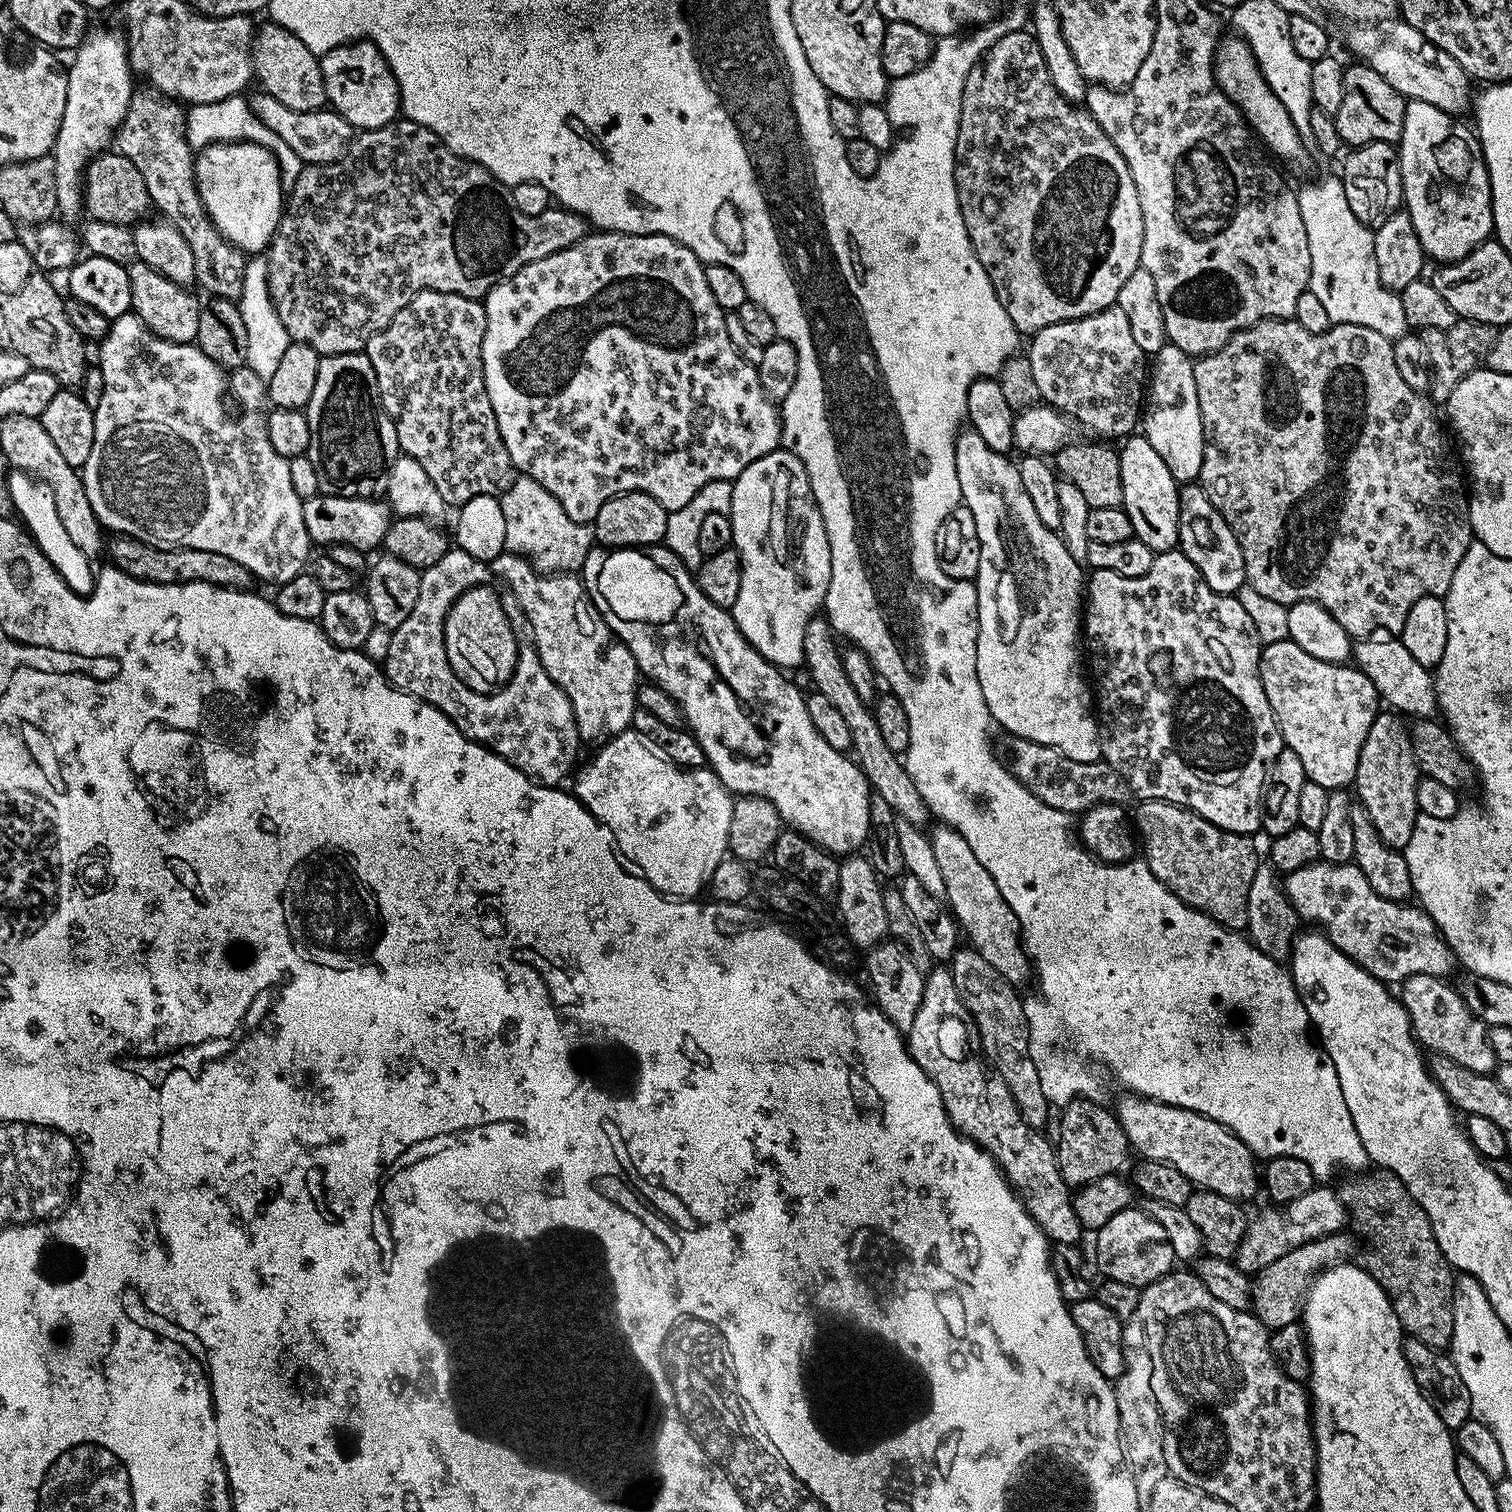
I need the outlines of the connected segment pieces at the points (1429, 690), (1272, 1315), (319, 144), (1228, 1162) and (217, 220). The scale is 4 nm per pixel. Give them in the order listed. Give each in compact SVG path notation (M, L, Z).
M1373 634L1357 639L1354 644L1354 664L1366 674L1366 678L1370 678L1370 682L1374 682L1377 697L1383 703L1385 700L1389 709L1400 714L1406 712L1411 718L1432 718L1437 715L1433 673L1414 658L1400 638L1385 638L1383 635Z
M1347 1231L1335 1232L1333 1236L1324 1236L1320 1240L1311 1240L1290 1254L1282 1254L1278 1262L1270 1262L1261 1272L1251 1277L1252 1282L1252 1315L1264 1324L1265 1328L1275 1330L1297 1323L1302 1312L1304 1297L1313 1280L1333 1264L1342 1264L1353 1259L1358 1240Z
M256 90L250 96L252 113L262 121L304 164L333 164L335 160L341 160L348 155L349 147L354 139L354 129L346 118L331 110L317 110L315 112L303 112L302 110L290 110L290 106L282 106L278 98L274 98L269 92Z
M1124 1094L1114 1108L1129 1147L1147 1160L1164 1161L1180 1170L1198 1188L1244 1201L1259 1191L1258 1166L1252 1151L1228 1128L1184 1107L1170 1106L1135 1094Z
M238 140L230 144L211 144L209 148L199 149L195 157L196 185L206 206L206 214L214 226L228 240L245 254L260 254L272 243L272 235L280 224L280 217L286 207L286 190L280 179L280 164L276 155L260 144L248 140Z

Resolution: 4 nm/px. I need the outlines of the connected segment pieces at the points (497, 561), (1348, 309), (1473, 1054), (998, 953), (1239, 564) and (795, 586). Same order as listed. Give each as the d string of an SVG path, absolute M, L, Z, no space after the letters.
M507 550L490 561L490 567L497 581L505 580L508 583L513 598L520 603L520 608L524 611L529 626L532 627L530 640L534 645L534 656L540 659L539 667L544 667L546 674L544 676L570 698L581 741L585 745L603 746L618 734L629 731L632 726L632 716L638 707L636 659L634 654L630 654L627 646L608 629L608 623L588 597L583 579L576 574L541 574L524 557Z
M1339 175L1328 176L1299 189L1298 206L1310 242L1308 287L1321 300L1333 325L1366 326L1390 341L1405 335L1409 327L1399 295L1384 288L1378 278L1373 229L1354 218L1354 210L1346 202L1343 179Z
M1414 974L1406 978L1398 988L1398 999L1408 1012L1412 1023L1412 1035L1431 1053L1445 1056L1466 1070L1485 1074L1497 1071L1498 1061L1490 1048L1488 1028L1466 1006L1455 987L1448 985L1447 979L1430 974Z
M939 827L931 829L930 832L934 859L938 861L942 882L946 882L946 894L943 899L946 901L959 931L963 935L964 932L968 935L967 943L975 948L978 954L982 954L982 958L986 958L986 962L990 962L990 966L994 966L994 970L998 970L998 974L1002 974L1002 978L1006 978L1017 986L1023 985L1023 980L1027 976L1029 979L1030 976L1030 961L1024 952L1024 943L1020 940L1020 923L1018 918L1014 918L1014 910L1010 910L1010 906L1006 906L1006 898L1002 898L1002 890L998 890L998 882L994 882L994 878L990 878L990 874L986 870L986 866L982 866L982 862L978 862L974 850L970 850L970 842L966 842L966 838L962 838L962 834L958 834L955 828Z
M1188 482L1180 490L1180 543L1179 551L1194 562L1194 566L1202 574L1202 578L1210 586L1210 590L1225 594L1239 593L1245 587L1244 559L1242 546L1238 546L1238 538L1234 538L1234 530L1218 514L1218 510L1210 502L1199 483Z
M777 450L750 462L731 483L732 547L742 562L742 586L738 590L738 602L734 602L730 610L732 620L746 642L750 642L750 646L754 646L764 660L781 670L801 667L804 664L806 626L817 619L830 586L830 542L808 475L794 454Z

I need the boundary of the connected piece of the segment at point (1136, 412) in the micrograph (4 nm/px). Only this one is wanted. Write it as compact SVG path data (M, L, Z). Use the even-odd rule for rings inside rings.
M1110 307L1101 312L1095 312L1089 316L1083 316L1077 320L1067 320L1066 322L1058 322L1054 326L1046 326L1041 332L1035 333L1031 337L1032 345L1026 349L1026 355L1030 362L1031 368L1034 369L1034 379L1038 382L1038 390L1040 391L1040 399L1043 403L1050 404L1057 408L1059 412L1071 418L1077 425L1080 424L1084 428L1089 428L1092 432L1097 432L1097 437L1108 438L1104 436L1120 436L1119 438L1127 438L1137 431L1138 425L1142 420L1142 405L1146 400L1146 381L1150 376L1150 368L1144 360L1146 354L1138 347L1136 339L1130 331L1130 321L1126 318L1126 313L1118 307Z

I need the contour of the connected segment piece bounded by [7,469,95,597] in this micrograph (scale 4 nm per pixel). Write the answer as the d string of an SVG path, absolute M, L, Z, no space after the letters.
M11 469L8 473L8 493L11 495L13 509L22 516L21 521L29 535L42 550L43 556L51 562L56 572L75 593L86 597L95 587L95 571L91 568L91 559L82 554L82 550L70 540L70 534L63 528L54 501L54 492L44 481L32 477L28 472Z

